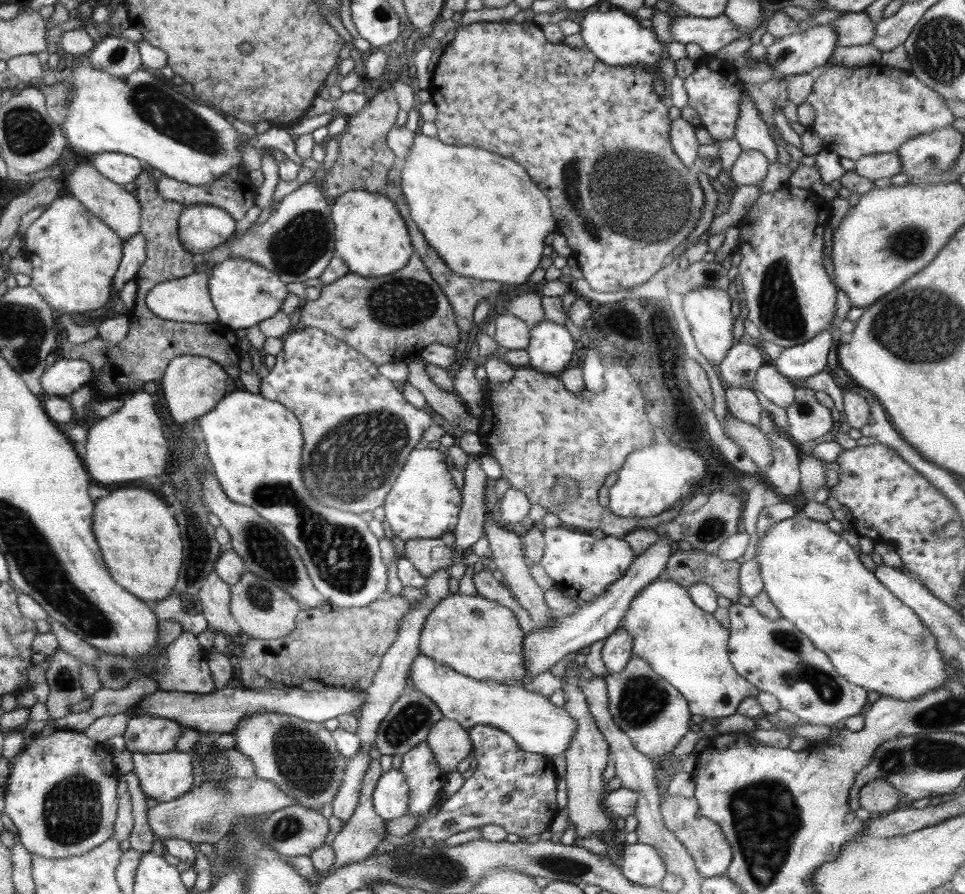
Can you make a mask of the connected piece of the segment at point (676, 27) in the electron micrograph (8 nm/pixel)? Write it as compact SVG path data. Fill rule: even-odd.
M685 13L672 19L672 38L676 42L688 44L694 42L706 54L716 54L735 39L741 38L741 32L724 13L714 17L697 17Z

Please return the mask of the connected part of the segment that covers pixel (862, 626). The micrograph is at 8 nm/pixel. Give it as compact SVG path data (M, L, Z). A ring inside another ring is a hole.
M799 510L796 516L786 518L782 522L773 524L768 532L759 535L759 543L756 548L756 560L760 569L760 576L764 583L764 592L770 597L773 605L779 610L780 617L788 622L792 622L794 626L805 634L818 650L826 653L831 663L834 665L836 672L841 674L848 682L856 684L868 690L874 690L881 696L889 696L890 698L899 698L900 700L912 700L942 686L947 681L947 670L945 667L945 659L942 653L937 649L937 642L934 635L926 628L920 618L912 612L913 610L906 606L900 599L896 598L877 578L860 561L860 557L854 552L854 548L840 536L840 533L830 530L825 522L808 518L803 510Z

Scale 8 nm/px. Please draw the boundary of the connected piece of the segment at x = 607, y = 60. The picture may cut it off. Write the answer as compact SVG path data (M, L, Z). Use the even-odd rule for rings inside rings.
M610 8L606 12L586 11L580 26L579 33L584 39L586 48L608 66L656 64L664 49L651 29L642 27L634 14L623 9Z

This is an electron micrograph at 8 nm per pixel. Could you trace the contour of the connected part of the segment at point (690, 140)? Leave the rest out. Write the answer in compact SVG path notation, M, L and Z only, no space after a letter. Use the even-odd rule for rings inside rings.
M683 117L671 122L669 140L678 158L691 170L695 170L695 160L699 149L695 127Z

